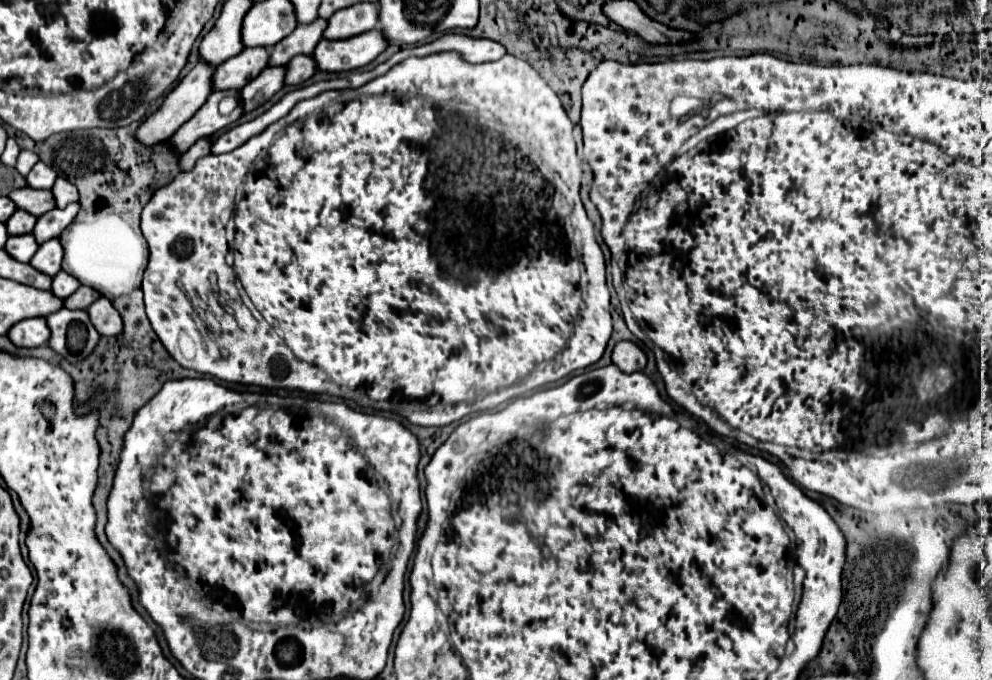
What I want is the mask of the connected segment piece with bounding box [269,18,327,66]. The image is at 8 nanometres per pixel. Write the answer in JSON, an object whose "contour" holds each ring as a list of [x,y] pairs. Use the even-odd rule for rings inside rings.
{"contour":[[[317,18],[309,24],[299,24],[295,32],[291,32],[287,38],[283,38],[279,44],[273,46],[269,66],[287,64],[297,54],[311,54],[319,44],[319,40],[323,38],[325,28],[327,28],[325,18]]]}

